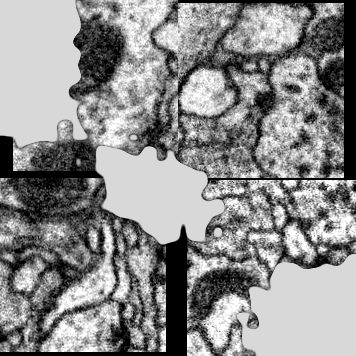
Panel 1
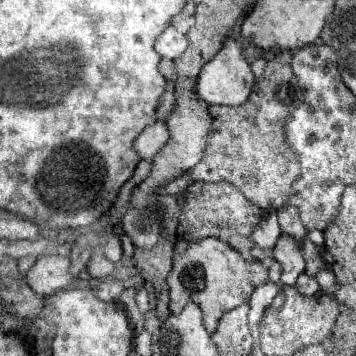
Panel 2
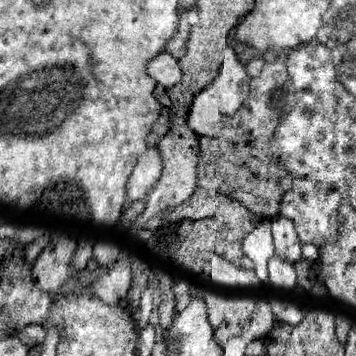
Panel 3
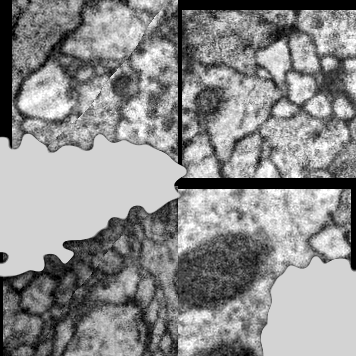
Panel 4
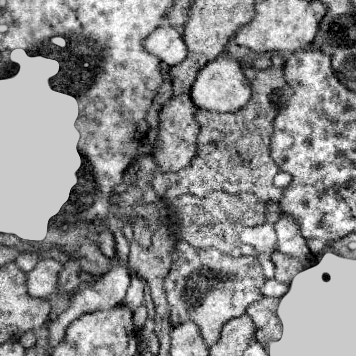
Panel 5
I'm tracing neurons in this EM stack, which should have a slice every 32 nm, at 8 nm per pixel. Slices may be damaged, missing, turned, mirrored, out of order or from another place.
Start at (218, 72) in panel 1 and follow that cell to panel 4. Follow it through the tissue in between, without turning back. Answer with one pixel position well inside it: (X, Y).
(47, 95)

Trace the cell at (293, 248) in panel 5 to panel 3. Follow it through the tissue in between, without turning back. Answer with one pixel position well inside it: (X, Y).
(284, 236)

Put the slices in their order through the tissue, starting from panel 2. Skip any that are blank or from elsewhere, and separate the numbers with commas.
2, 3, 4, 5, 1

